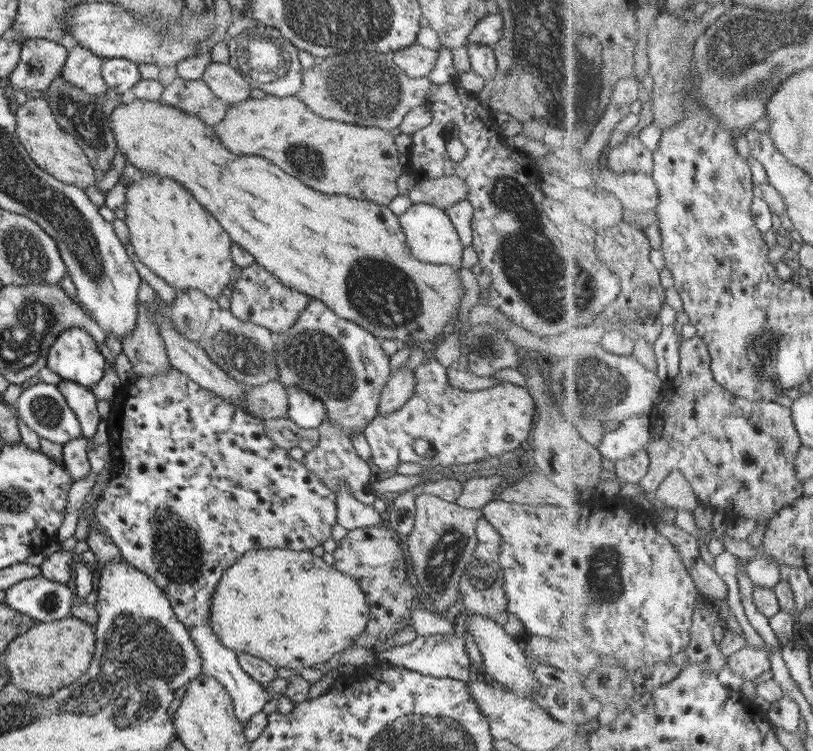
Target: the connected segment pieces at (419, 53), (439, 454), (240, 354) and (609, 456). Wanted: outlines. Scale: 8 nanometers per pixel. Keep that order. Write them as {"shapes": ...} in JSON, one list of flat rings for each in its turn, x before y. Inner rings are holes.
{"shapes":[[[414,43,389,56,390,60,393,60,394,66,405,72,409,78,421,78,426,77,435,66,438,52,427,50,418,43]],[[429,359,414,368,415,390,411,398,389,415,376,415,364,428,364,437,371,449,371,460,382,475,391,475,394,468,403,462,413,462,420,466,441,466,447,469,452,467,469,467,475,461,497,458,508,451,519,450,521,442,530,434,535,422,536,408,531,394,525,386,516,386,501,382,485,388,485,390,464,392,452,388,445,377,445,367,439,365,435,359],[415,438,427,440,435,454,429,457,417,456,411,448]],[[197,289,175,291,175,298,167,309,170,325,183,338,196,342,205,354,237,383,251,386,277,381,274,335,266,328,235,318,229,309,220,308,215,299,210,299]],[[631,418,615,432,609,432,599,450,607,462,614,463,651,447,652,435,649,418]]]}

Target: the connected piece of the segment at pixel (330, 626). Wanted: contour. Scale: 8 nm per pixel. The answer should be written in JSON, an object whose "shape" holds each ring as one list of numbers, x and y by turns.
{"shape":[[257,549,244,552,233,561,233,564,229,565,229,568,223,571,212,592,208,625,211,627,212,633,217,637,217,640,221,643,221,646,232,650,236,654,245,652,264,660,273,668,300,670,302,668,315,667,316,664,323,662,327,665,331,663,345,647,351,646,352,640,358,637,358,634,365,628,367,619,368,608,367,604,365,604,365,595,360,591,360,586,351,576,339,572,336,568,333,568,332,565,327,565,321,557,317,557,309,553,309,551]]}

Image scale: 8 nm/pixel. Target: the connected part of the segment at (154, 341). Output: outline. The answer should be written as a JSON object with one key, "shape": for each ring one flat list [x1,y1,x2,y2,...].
{"shape":[[141,303,136,304,136,307,134,327,120,343,136,376,148,377,166,371,171,366,154,318]]}

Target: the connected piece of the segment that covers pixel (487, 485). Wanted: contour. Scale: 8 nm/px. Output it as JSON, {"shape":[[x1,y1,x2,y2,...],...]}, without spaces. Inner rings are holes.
{"shape":[[468,477,463,482,462,493,455,500,455,505,466,509,480,509,493,498,493,489,499,478,491,477]]}

